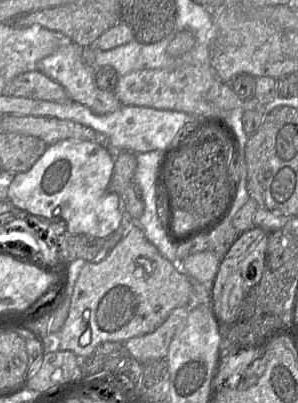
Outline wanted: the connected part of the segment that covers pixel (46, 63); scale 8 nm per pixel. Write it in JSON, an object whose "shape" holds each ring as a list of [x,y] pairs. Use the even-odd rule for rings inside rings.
{"shape":[[[67,39],[62,40],[62,45],[53,54],[39,62],[37,70],[59,83],[66,90],[70,100],[88,107],[95,114],[105,115],[118,110],[122,103],[113,91],[102,90],[97,86],[94,80],[96,68],[83,62],[81,58],[82,47]]]}

